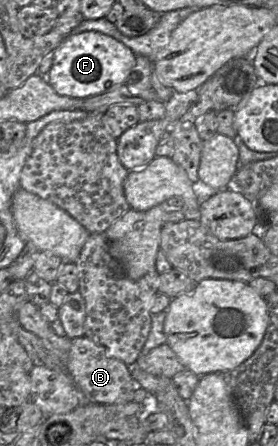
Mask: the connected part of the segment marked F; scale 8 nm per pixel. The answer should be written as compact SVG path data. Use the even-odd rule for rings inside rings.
M85 31L82 33L78 34L70 34L67 37L64 38L64 40L61 42L61 44L55 49L54 51L54 58L53 58L53 64L48 72L47 75L41 75L41 76L46 76L46 82L48 82L51 87L59 94L59 95L65 95L69 97L75 97L75 98L86 98L90 96L95 96L99 95L102 93L105 93L107 91L113 90L117 88L117 86L123 85L126 83L126 80L131 73L133 67L135 66L136 63L136 54L133 53L133 51L121 43L120 41L114 39L111 36L105 35L103 33L97 32L97 31Z

